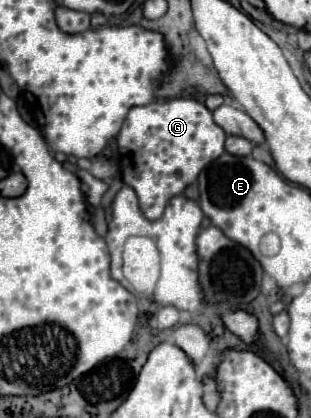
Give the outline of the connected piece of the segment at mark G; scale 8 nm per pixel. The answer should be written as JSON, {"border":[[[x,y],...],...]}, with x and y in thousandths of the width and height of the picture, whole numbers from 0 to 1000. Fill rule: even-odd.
{"border":[[[576,232],[576,237],[537,237],[537,242],[492,242],[479,251],[460,256],[428,256],[408,270],[408,285],[376,323],[376,352],[389,366],[389,423],[395,438],[415,443],[441,471],[447,471],[447,495],[453,510],[473,524],[511,524],[537,495],[537,486],[582,467],[595,457],[601,443],[614,443],[621,433],[633,433],[633,419],[691,380],[704,380],[723,366],[723,313],[685,289],[678,266],[627,242],[627,237],[601,237],[601,232]]]}

